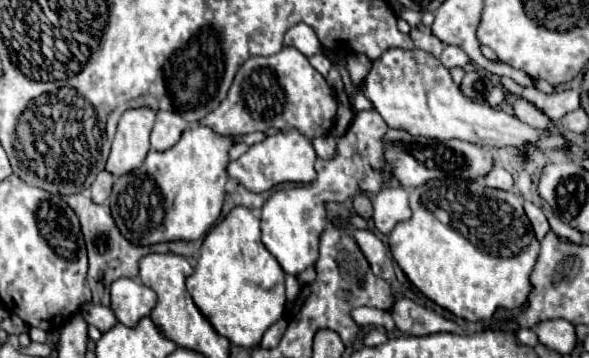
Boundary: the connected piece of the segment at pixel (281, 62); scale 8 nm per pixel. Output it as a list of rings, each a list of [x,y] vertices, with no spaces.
[[[283,47],[279,53],[269,57],[249,57],[235,75],[225,101],[201,123],[221,135],[247,135],[255,131],[295,127],[303,135],[313,139],[331,133],[335,115],[335,93],[327,85],[325,77],[311,67],[301,51],[297,51],[295,47]]]

